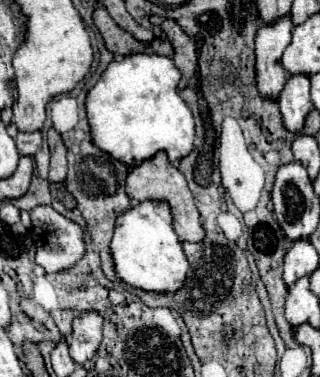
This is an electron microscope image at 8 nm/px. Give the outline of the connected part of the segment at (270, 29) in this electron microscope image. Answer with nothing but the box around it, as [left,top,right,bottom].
[256,16,292,98]

